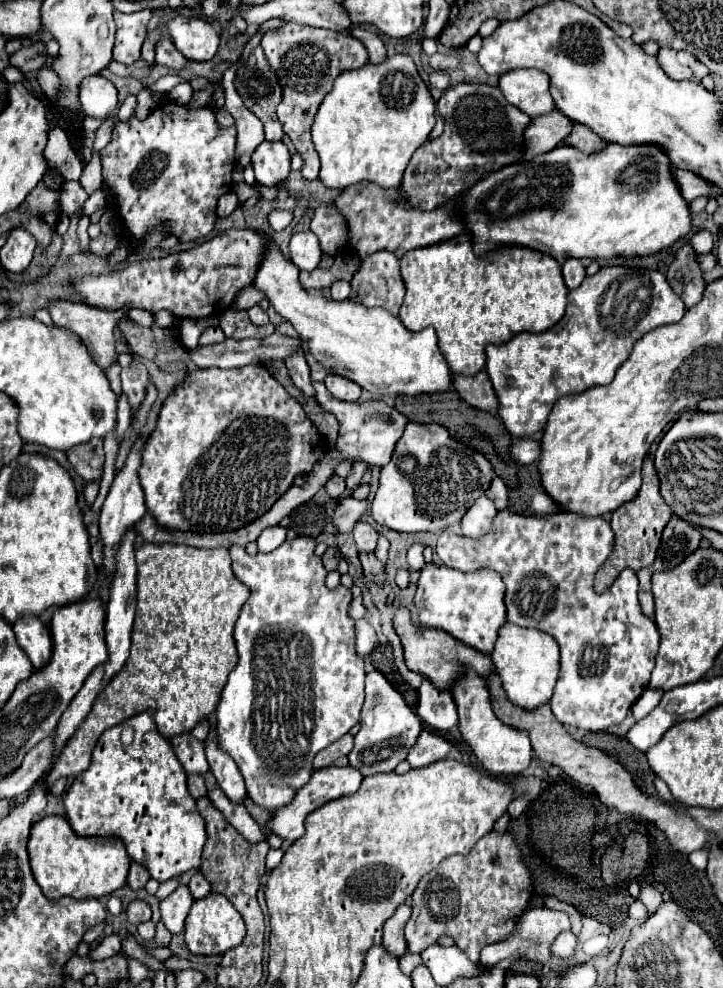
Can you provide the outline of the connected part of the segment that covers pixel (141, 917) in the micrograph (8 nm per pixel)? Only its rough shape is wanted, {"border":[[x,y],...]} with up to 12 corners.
{"border":[[142,900],[130,902],[128,922],[150,920],[150,906]]}

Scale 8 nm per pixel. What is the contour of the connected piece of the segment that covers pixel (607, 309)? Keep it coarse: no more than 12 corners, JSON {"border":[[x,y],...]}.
{"border":[[604,266],[564,318],[486,348],[498,416],[540,432],[686,308],[658,270]]}

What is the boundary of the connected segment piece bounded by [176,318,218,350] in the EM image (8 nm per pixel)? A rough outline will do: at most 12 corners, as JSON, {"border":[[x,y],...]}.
{"border":[[218,318],[180,320],[178,340],[184,348],[198,346],[206,326],[216,326]]}

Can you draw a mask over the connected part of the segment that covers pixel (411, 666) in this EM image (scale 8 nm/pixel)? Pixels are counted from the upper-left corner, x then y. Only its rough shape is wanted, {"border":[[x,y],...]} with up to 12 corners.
{"border":[[394,614],[408,670],[448,690],[466,666],[482,678],[490,656],[444,630],[414,626]]}

